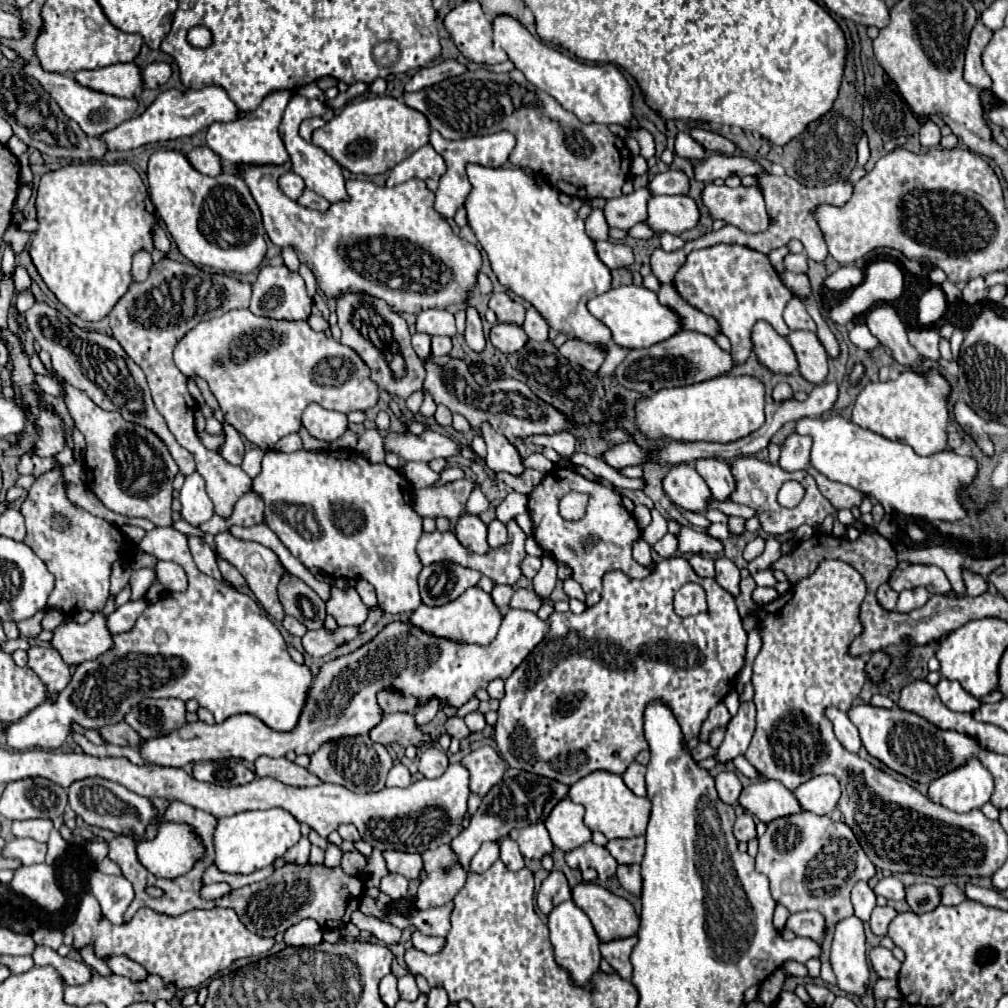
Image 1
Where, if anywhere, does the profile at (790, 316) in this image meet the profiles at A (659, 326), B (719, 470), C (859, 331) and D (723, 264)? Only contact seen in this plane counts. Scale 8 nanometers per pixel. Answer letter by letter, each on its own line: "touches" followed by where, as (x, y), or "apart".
A: apart
B: apart
C: apart
D: touches (782, 314)

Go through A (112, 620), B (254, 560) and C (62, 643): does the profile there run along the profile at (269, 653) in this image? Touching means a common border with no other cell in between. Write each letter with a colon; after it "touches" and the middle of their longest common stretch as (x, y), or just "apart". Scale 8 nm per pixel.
A: touches (134, 623)
B: touches (264, 609)
C: touches (100, 655)

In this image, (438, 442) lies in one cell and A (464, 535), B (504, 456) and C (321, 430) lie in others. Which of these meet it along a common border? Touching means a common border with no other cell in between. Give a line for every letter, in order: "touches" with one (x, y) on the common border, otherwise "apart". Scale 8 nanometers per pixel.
A: apart
B: apart
C: apart

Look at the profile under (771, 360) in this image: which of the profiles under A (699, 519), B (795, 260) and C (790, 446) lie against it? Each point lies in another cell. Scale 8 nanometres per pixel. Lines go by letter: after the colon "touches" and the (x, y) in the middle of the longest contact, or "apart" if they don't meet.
A: apart
B: apart
C: apart

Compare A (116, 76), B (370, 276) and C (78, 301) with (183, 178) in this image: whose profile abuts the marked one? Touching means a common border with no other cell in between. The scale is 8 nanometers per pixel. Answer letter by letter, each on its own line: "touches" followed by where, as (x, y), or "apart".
A: apart
B: touches (256, 204)
C: touches (154, 206)

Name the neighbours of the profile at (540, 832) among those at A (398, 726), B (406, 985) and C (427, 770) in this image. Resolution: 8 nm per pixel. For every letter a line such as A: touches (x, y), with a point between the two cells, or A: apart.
A: apart
B: apart
C: apart

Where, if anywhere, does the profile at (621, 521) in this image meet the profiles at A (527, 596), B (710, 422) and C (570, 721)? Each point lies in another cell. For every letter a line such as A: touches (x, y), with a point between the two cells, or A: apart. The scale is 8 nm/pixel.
A: apart
B: apart
C: touches (625, 575)

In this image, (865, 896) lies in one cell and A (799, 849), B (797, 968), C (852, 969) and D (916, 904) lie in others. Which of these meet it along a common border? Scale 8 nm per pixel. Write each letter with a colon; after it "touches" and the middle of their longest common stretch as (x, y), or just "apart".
A: touches (850, 895)
B: apart
C: touches (860, 919)
D: apart

